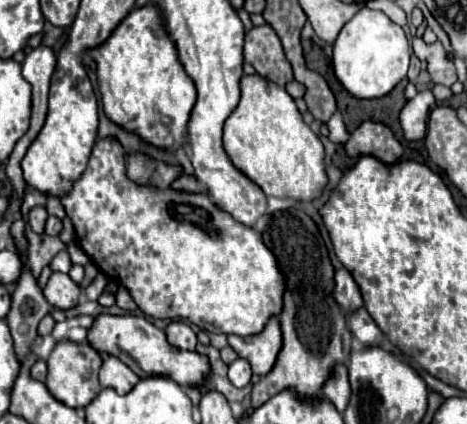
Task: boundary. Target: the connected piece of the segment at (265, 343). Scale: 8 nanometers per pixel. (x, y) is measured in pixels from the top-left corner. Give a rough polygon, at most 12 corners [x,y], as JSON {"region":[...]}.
{"region":[[277,317],[259,335],[227,341],[261,377],[275,365],[283,343]]}

